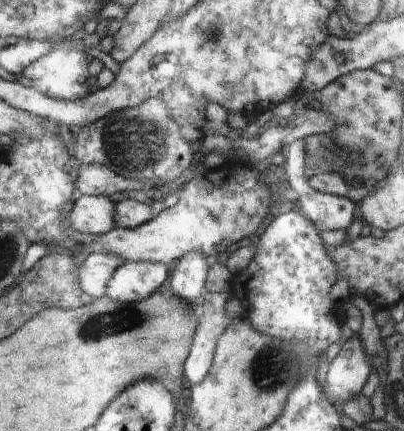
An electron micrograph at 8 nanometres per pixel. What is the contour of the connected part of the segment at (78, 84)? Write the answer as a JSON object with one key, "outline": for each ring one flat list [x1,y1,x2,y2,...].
{"outline":[[69,38,61,40,61,44,57,44,57,48,53,48,51,52,43,54,39,60,31,62,22,72,27,78,33,81,34,87,57,100,65,100,65,102,75,102,87,96,92,87,88,84,87,78,90,76,87,70,90,62,87,61,87,54,83,52,82,46,86,42,78,43,81,47,74,47,72,44,77,44]]}

